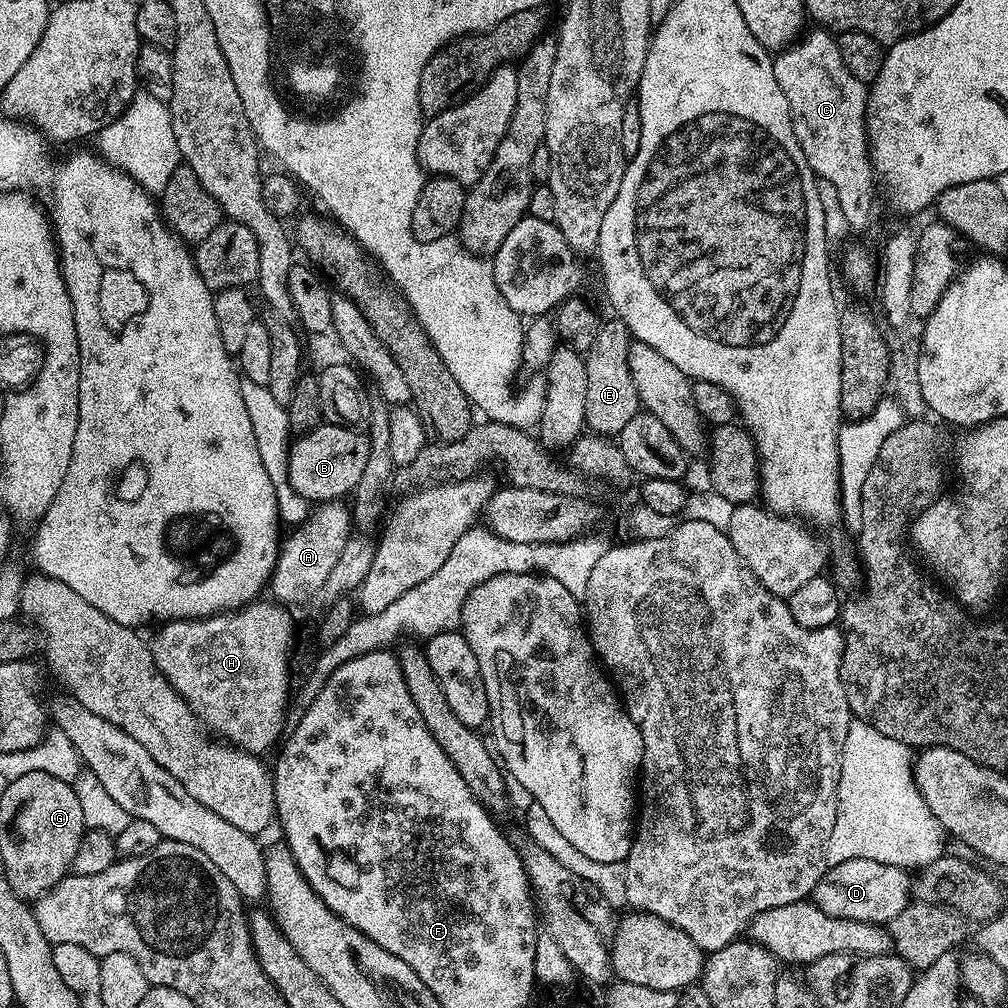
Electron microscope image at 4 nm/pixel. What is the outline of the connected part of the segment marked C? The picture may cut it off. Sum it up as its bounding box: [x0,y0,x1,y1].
[773,30,878,232]

